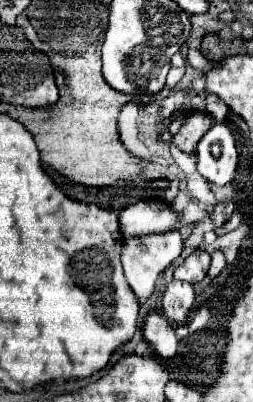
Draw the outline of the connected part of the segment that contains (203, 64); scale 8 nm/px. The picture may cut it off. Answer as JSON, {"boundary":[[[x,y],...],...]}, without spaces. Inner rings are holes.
{"boundary":[[[189,49],[189,51],[187,51],[187,61],[189,61],[191,67],[195,67],[195,69],[203,69],[203,71],[207,71],[207,69],[213,67],[213,65],[219,65],[219,63],[211,63],[211,61],[207,61],[197,49]]]}

